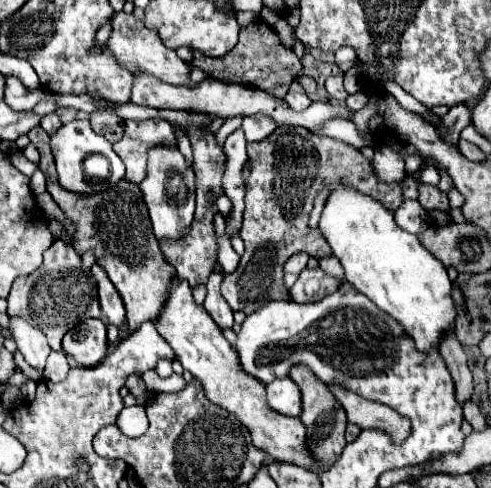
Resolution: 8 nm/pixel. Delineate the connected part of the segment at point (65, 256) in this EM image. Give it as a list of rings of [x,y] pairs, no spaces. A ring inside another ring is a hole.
[[[55,239],[55,243],[45,251],[45,261],[33,271],[33,275],[15,279],[7,303],[9,317],[21,317],[43,331],[53,351],[61,351],[61,339],[69,331],[69,323],[87,317],[103,317],[97,301],[95,277],[81,265],[81,257],[75,249],[61,239]]]

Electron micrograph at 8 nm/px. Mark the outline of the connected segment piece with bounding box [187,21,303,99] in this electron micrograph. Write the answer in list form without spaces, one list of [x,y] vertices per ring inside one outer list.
[[[255,21],[239,31],[239,43],[223,57],[207,57],[201,51],[193,51],[193,59],[187,63],[191,69],[197,67],[207,73],[207,77],[227,81],[227,83],[243,83],[253,87],[263,87],[263,91],[285,97],[291,83],[303,73],[303,65],[293,49],[287,49],[275,29],[265,21]]]

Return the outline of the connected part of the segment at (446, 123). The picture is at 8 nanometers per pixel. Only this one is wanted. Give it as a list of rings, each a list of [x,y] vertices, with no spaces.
[[[465,103],[455,105],[449,109],[449,113],[441,119],[441,125],[437,125],[443,135],[447,135],[447,139],[451,139],[451,143],[457,145],[459,141],[459,133],[471,123],[471,111]]]

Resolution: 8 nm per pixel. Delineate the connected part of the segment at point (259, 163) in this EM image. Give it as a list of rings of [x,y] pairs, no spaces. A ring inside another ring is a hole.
[[[277,127],[267,139],[249,143],[249,179],[241,227],[245,253],[239,267],[225,275],[221,283],[221,295],[233,311],[251,313],[267,299],[289,299],[287,289],[283,287],[283,265],[291,255],[301,251],[315,259],[333,255],[321,229],[309,227],[309,215],[315,197],[323,189],[333,193],[339,185],[369,195],[389,211],[395,211],[403,199],[401,183],[385,185],[377,181],[371,163],[363,159],[355,147],[343,141],[313,135],[303,127]]]

